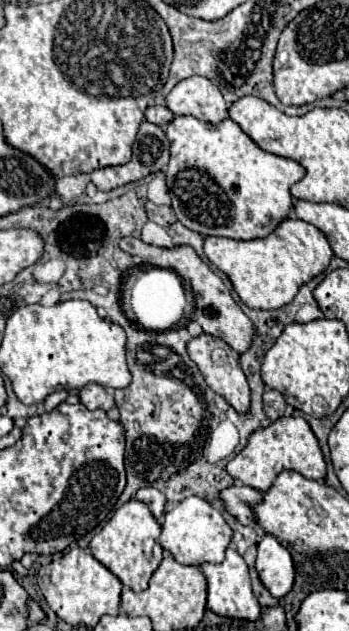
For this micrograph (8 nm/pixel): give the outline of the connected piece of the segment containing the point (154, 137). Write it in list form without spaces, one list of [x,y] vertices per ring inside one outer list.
[[[143,121],[133,145],[133,157],[119,167],[103,167],[91,173],[91,181],[101,191],[109,191],[131,181],[143,179],[157,171],[165,171],[169,161],[169,139],[165,131],[149,121]]]

